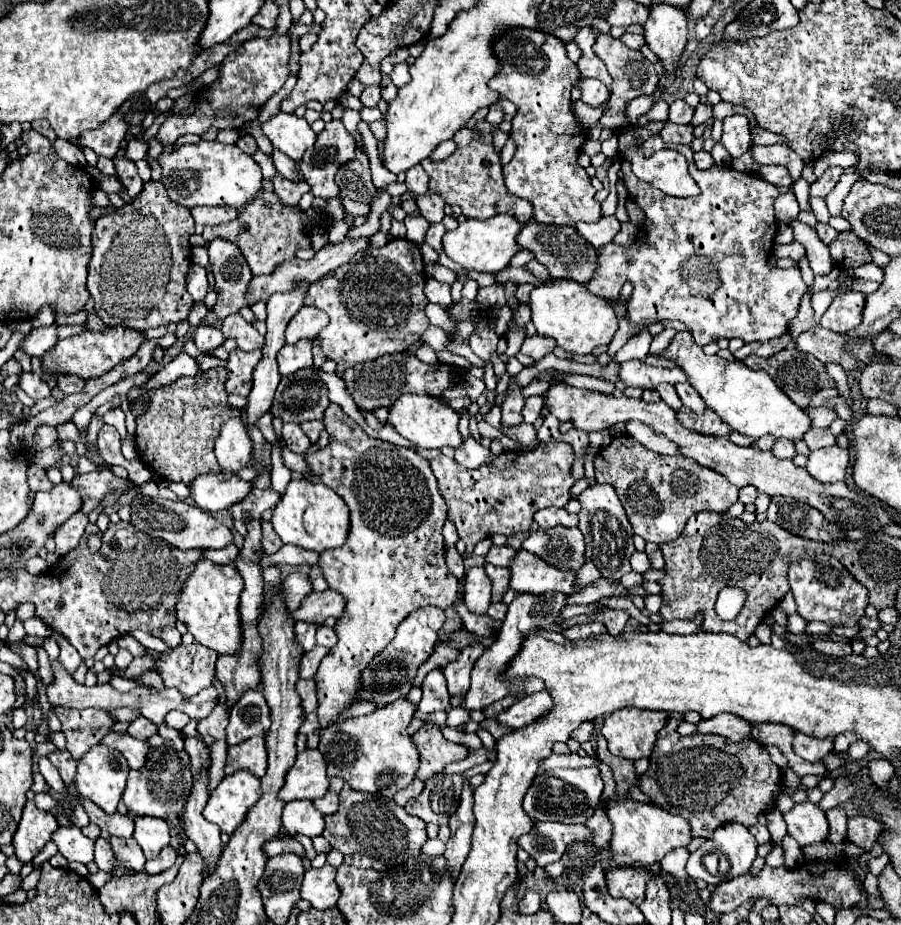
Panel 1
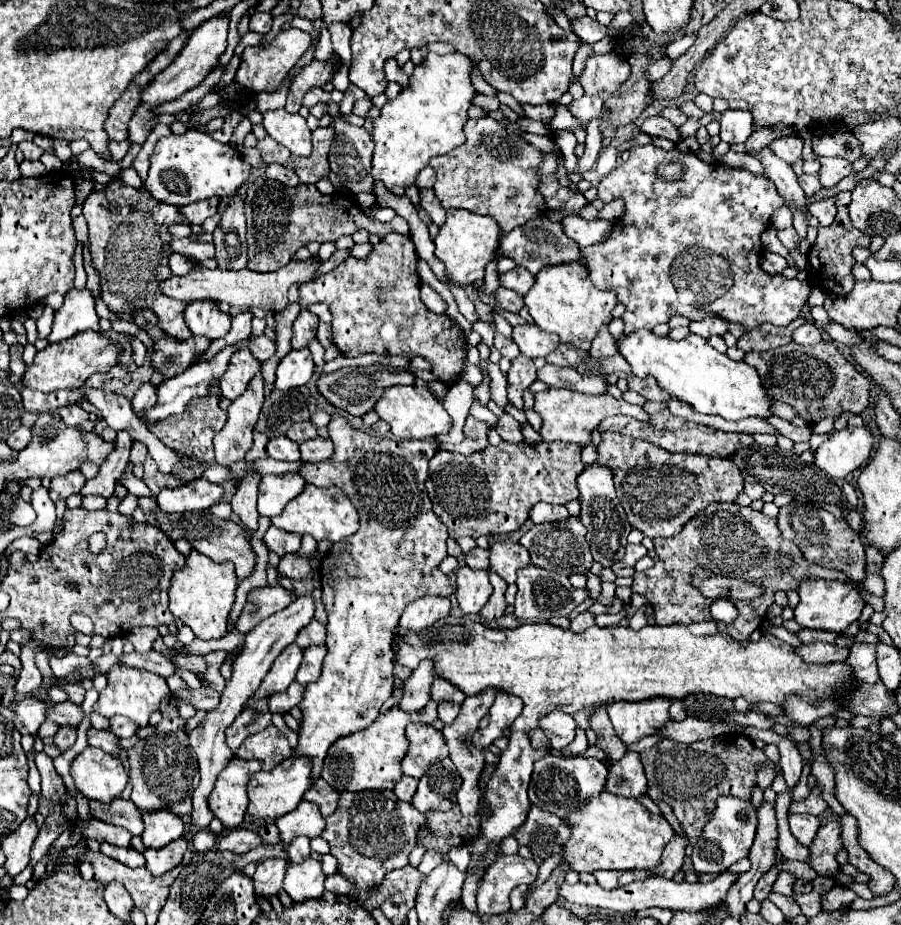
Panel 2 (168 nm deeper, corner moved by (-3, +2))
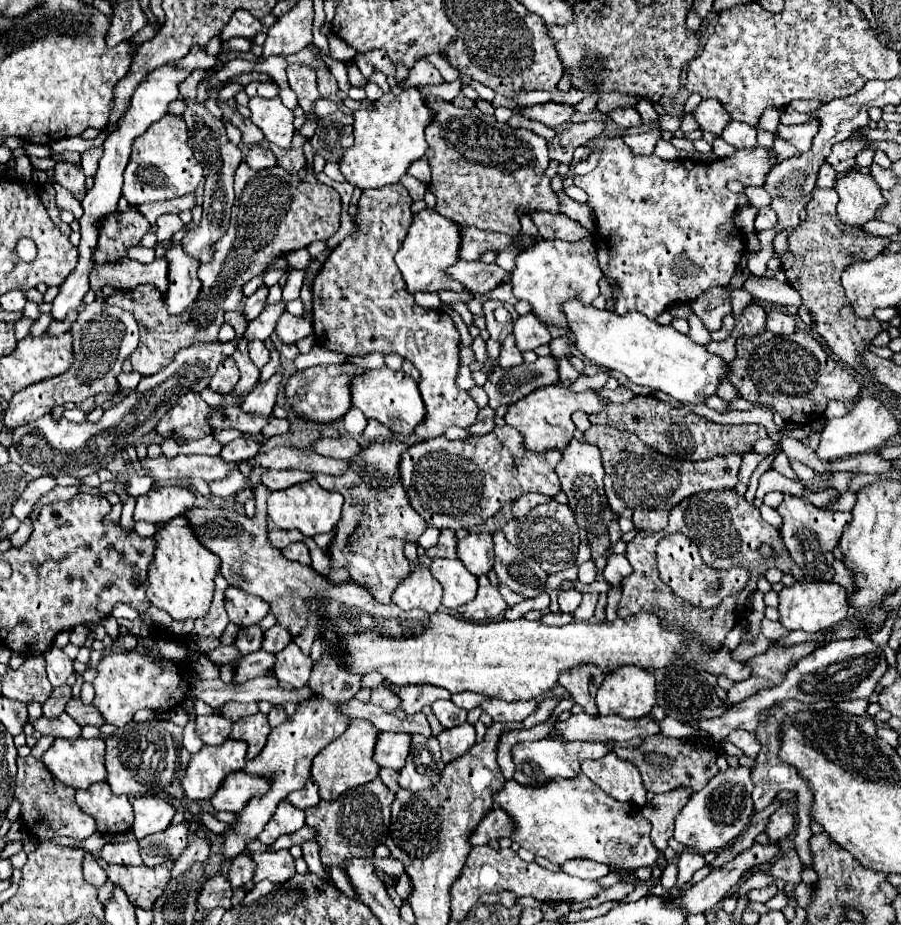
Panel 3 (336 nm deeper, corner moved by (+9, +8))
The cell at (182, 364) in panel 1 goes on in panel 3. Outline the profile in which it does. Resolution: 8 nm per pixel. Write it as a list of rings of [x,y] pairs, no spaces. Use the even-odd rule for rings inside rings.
[[[263,285],[263,287],[257,289],[257,293],[253,293],[251,297],[245,299],[245,305],[243,305],[243,311],[241,311],[243,317],[245,317],[247,321],[255,319],[255,317],[263,311],[263,307],[265,307],[265,299],[267,299],[267,287]]]

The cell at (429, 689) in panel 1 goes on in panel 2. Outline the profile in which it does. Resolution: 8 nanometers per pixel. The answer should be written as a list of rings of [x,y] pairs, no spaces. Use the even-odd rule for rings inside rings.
[[[443,701],[443,703],[439,703],[439,719],[443,723],[453,723],[457,719],[457,715],[459,715],[459,709],[461,709],[459,703]]]

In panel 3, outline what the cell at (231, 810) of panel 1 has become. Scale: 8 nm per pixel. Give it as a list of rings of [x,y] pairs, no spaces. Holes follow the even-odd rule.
[[[231,739],[217,747],[203,745],[203,749],[191,757],[181,781],[185,795],[193,801],[211,799],[229,773],[245,767],[245,751],[247,745],[243,745],[243,741]]]

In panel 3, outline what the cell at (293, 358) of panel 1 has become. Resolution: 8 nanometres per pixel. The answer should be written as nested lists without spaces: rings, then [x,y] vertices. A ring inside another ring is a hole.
[[[279,367],[271,379],[259,381],[253,391],[249,391],[243,401],[241,409],[247,413],[271,413],[275,399],[277,399],[277,389],[283,379],[283,367]]]

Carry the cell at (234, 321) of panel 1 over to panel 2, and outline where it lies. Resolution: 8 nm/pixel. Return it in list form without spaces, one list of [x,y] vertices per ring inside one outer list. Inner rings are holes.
[[[267,335],[251,337],[249,351],[253,353],[253,357],[255,357],[259,363],[265,363],[265,361],[271,359],[271,355],[275,353],[275,345],[273,345],[273,341],[271,341]]]

